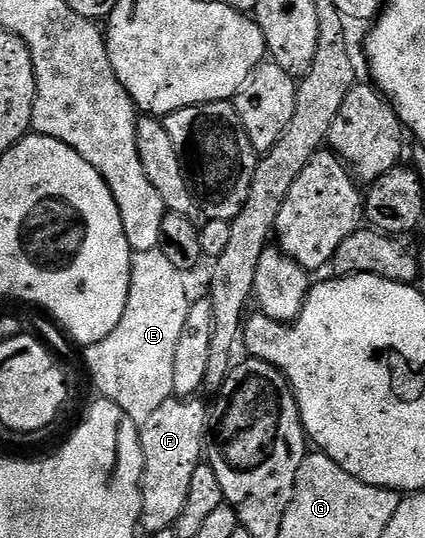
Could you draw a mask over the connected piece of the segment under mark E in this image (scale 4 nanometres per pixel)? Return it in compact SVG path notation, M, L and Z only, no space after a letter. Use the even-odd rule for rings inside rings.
M161 250L136 251L131 257L131 284L129 285L129 301L117 329L105 337L105 341L97 341L86 348L87 371L91 374L91 383L99 390L102 398L113 405L125 409L125 413L137 425L149 421L149 416L165 401L175 395L173 389L173 357L177 353L177 341L181 341L181 333L187 328L185 317L189 317L192 296L187 296L187 283L184 272L171 264L169 257Z

